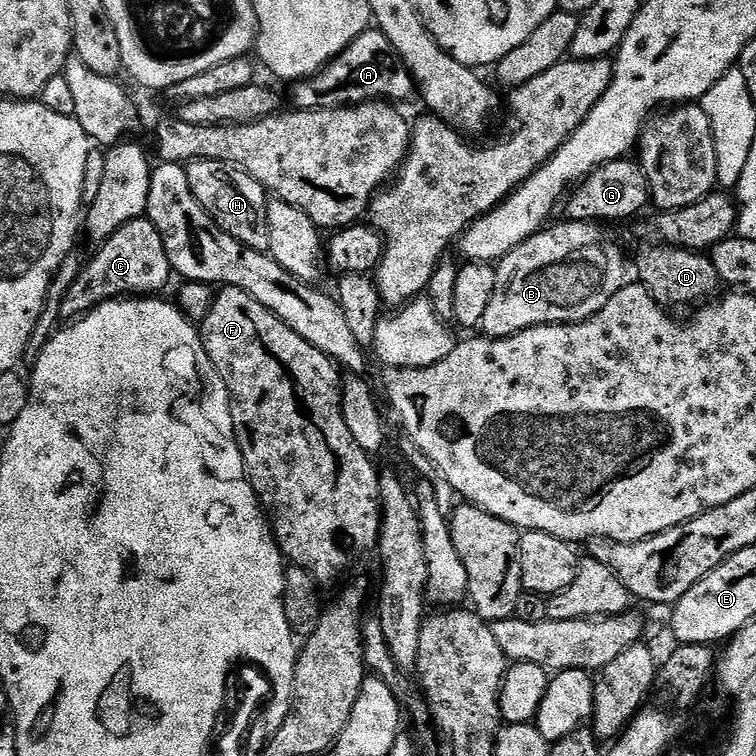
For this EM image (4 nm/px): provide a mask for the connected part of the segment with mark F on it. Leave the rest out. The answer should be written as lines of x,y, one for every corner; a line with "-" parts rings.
221,287
214,298
214,306
210,306
210,314
199,325
200,337
204,340
204,349
214,362
218,374
226,382
228,395
232,401
232,421
236,431
236,441
244,459
244,470
268,523
272,526
272,535
276,537
276,545
284,553
285,561
306,569
320,586
332,584
355,560
363,558
367,552
375,553
380,543
380,472
372,465
373,457
358,442
354,442
354,434
350,434
346,426
346,418
342,412
342,372
337,363
322,350
316,349
306,339
299,337
286,322
280,321
266,306
244,290
236,287

